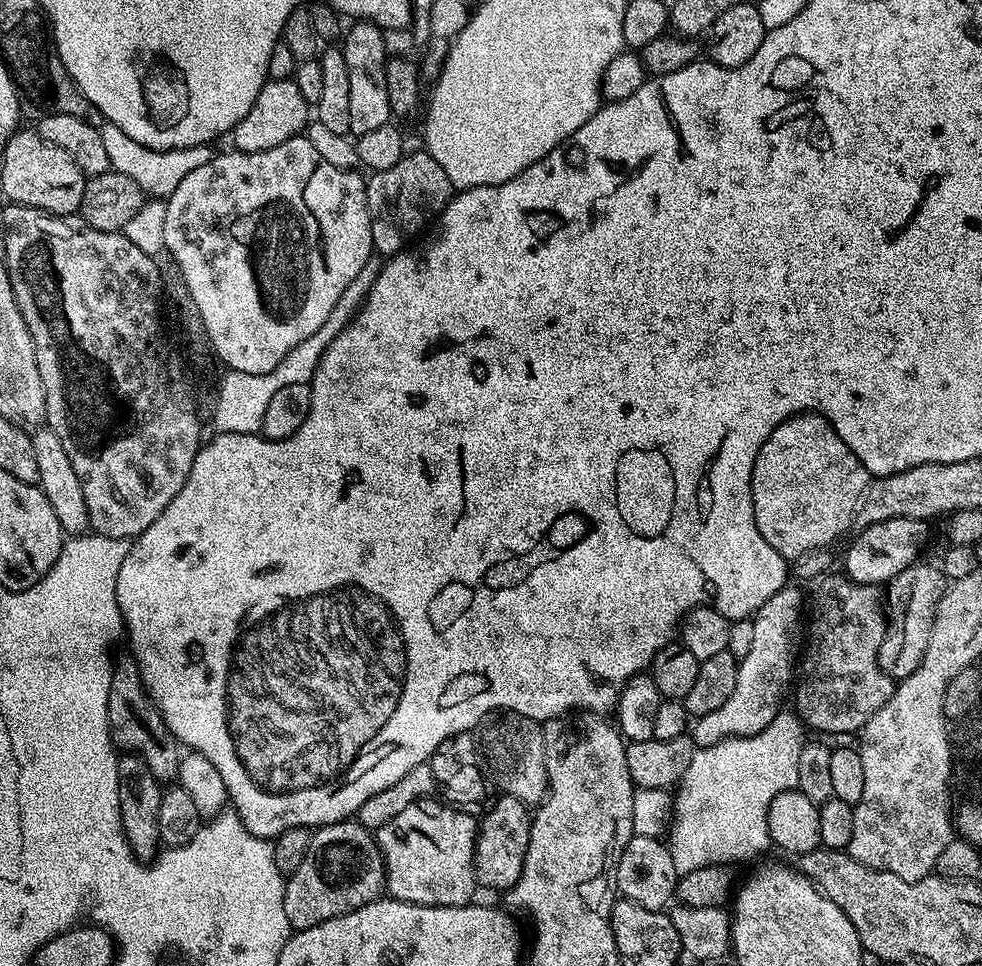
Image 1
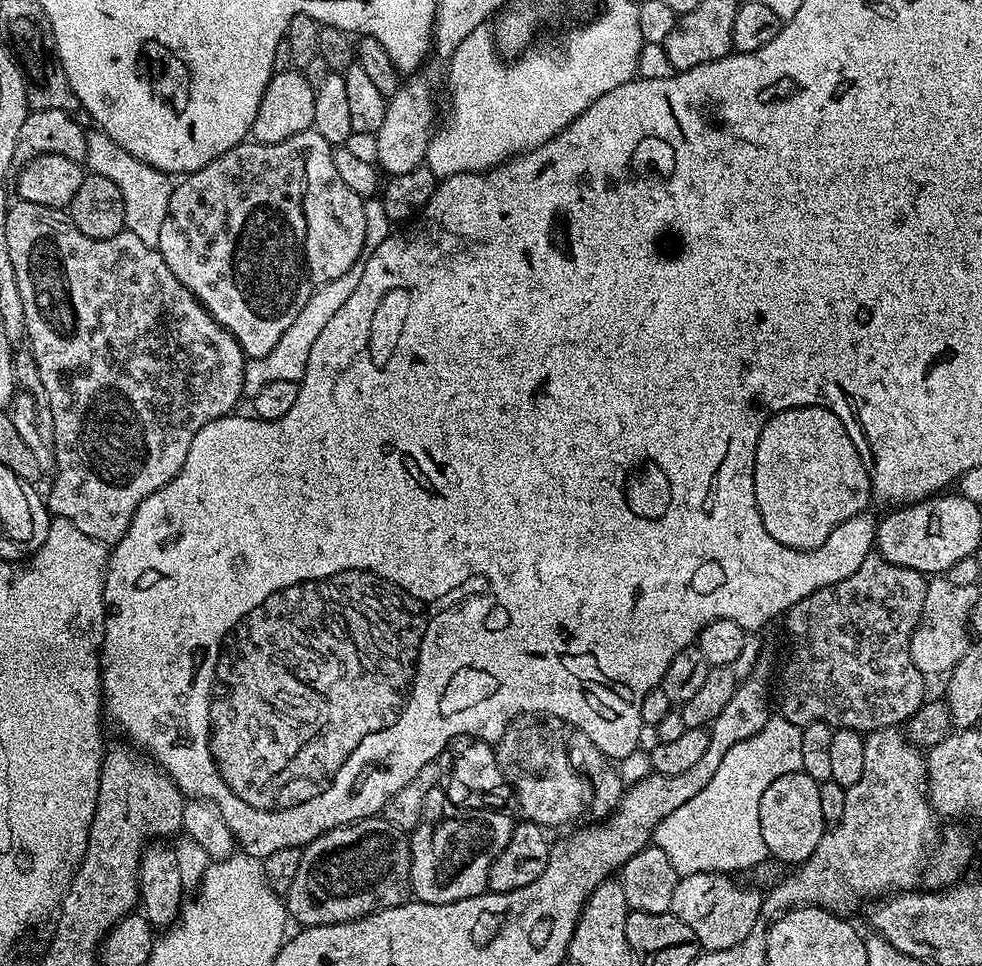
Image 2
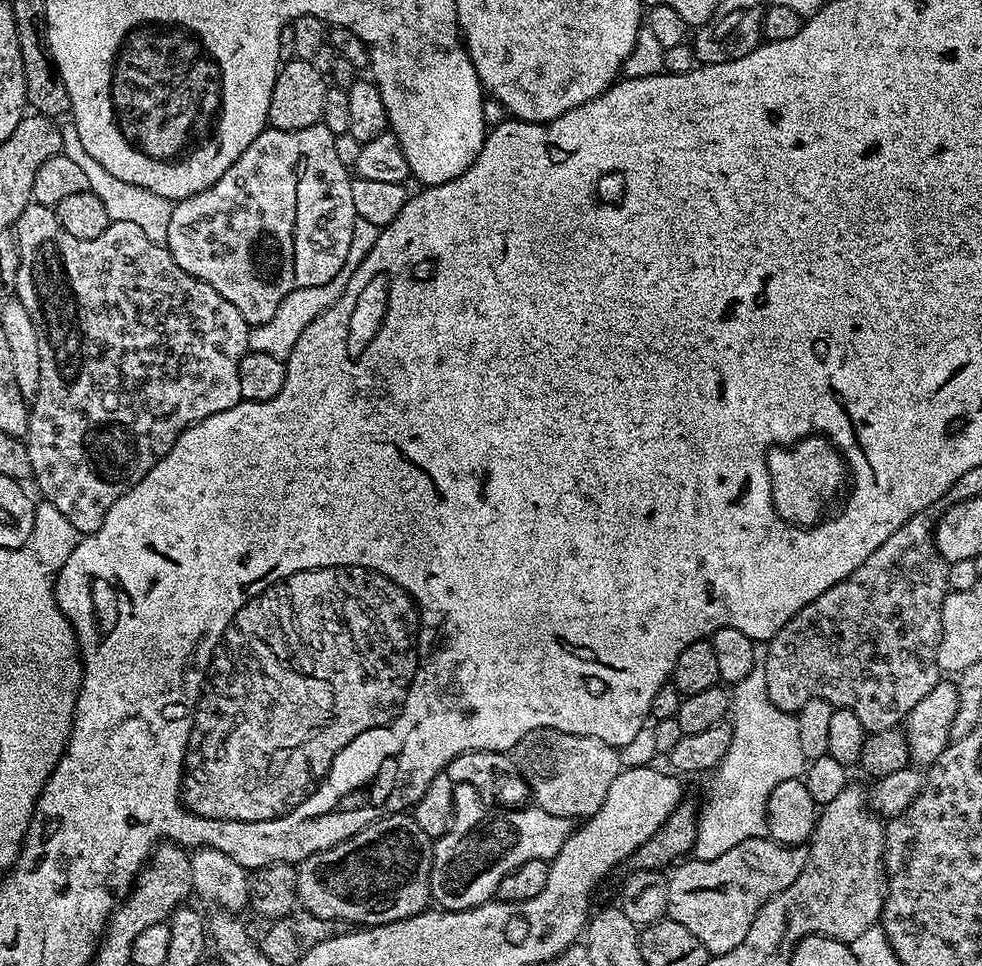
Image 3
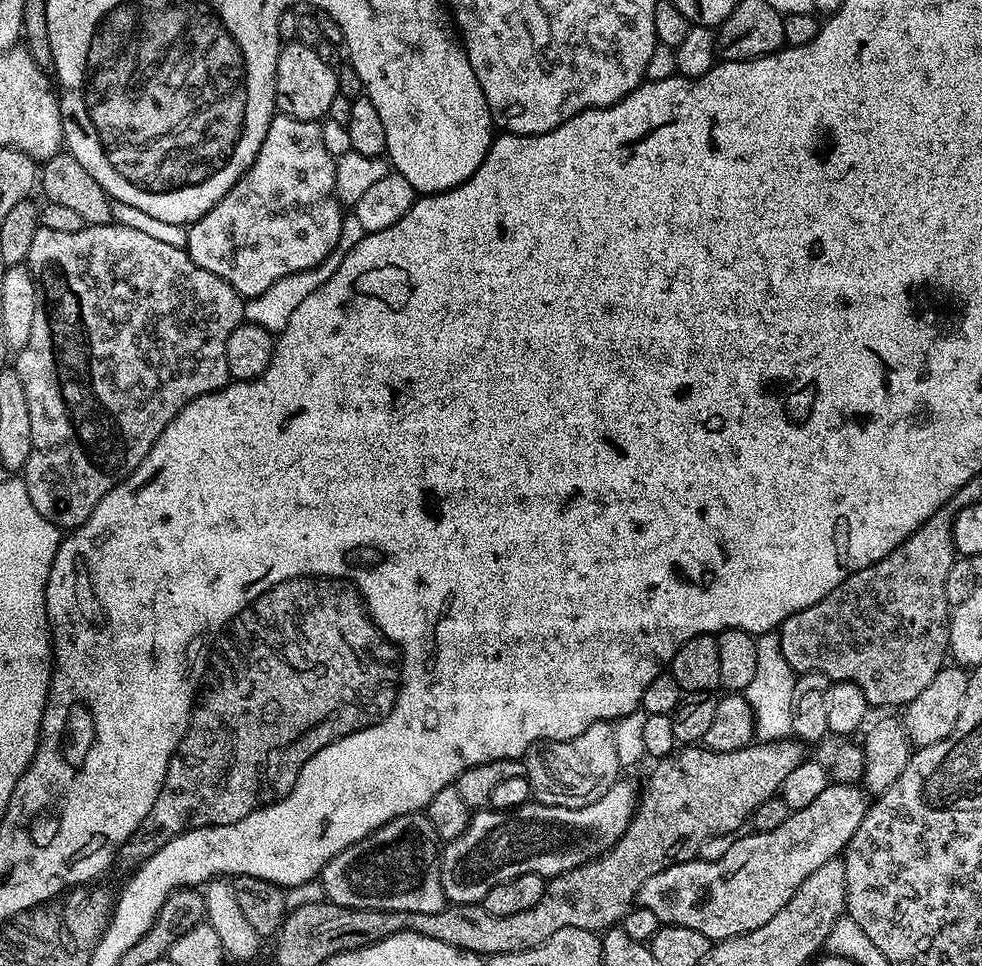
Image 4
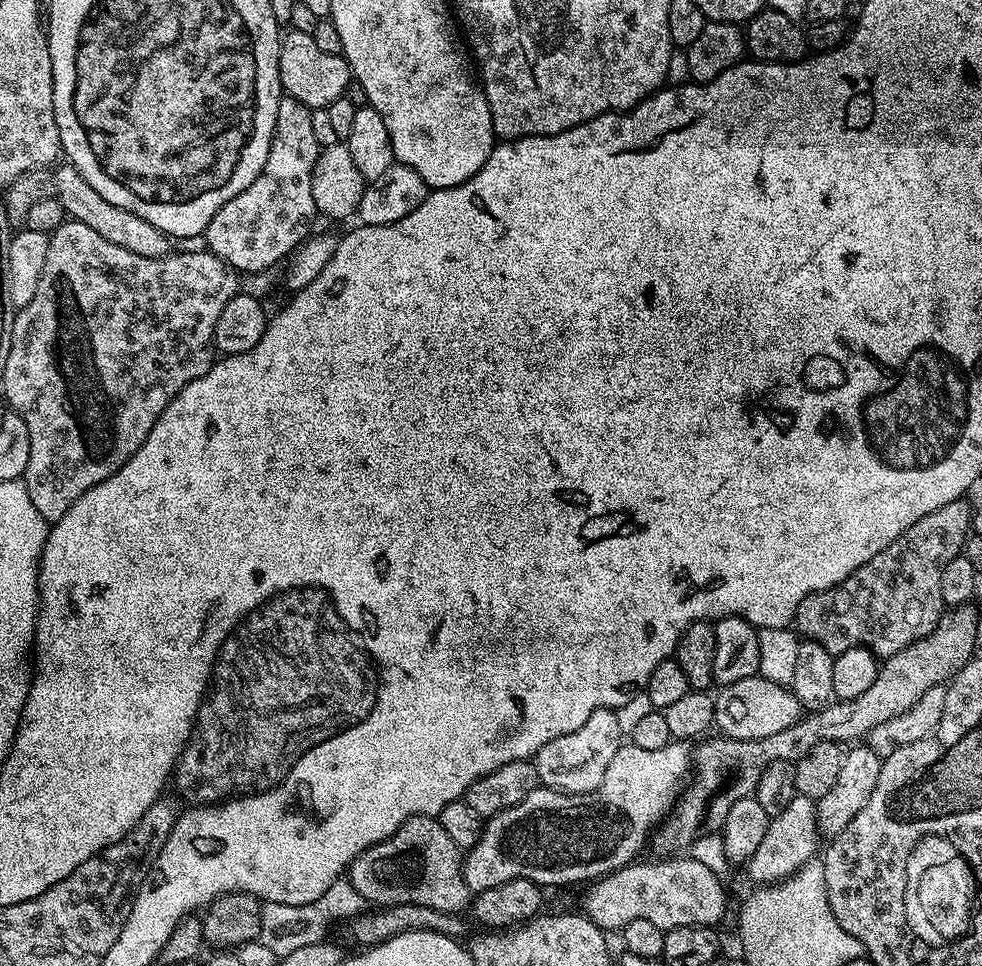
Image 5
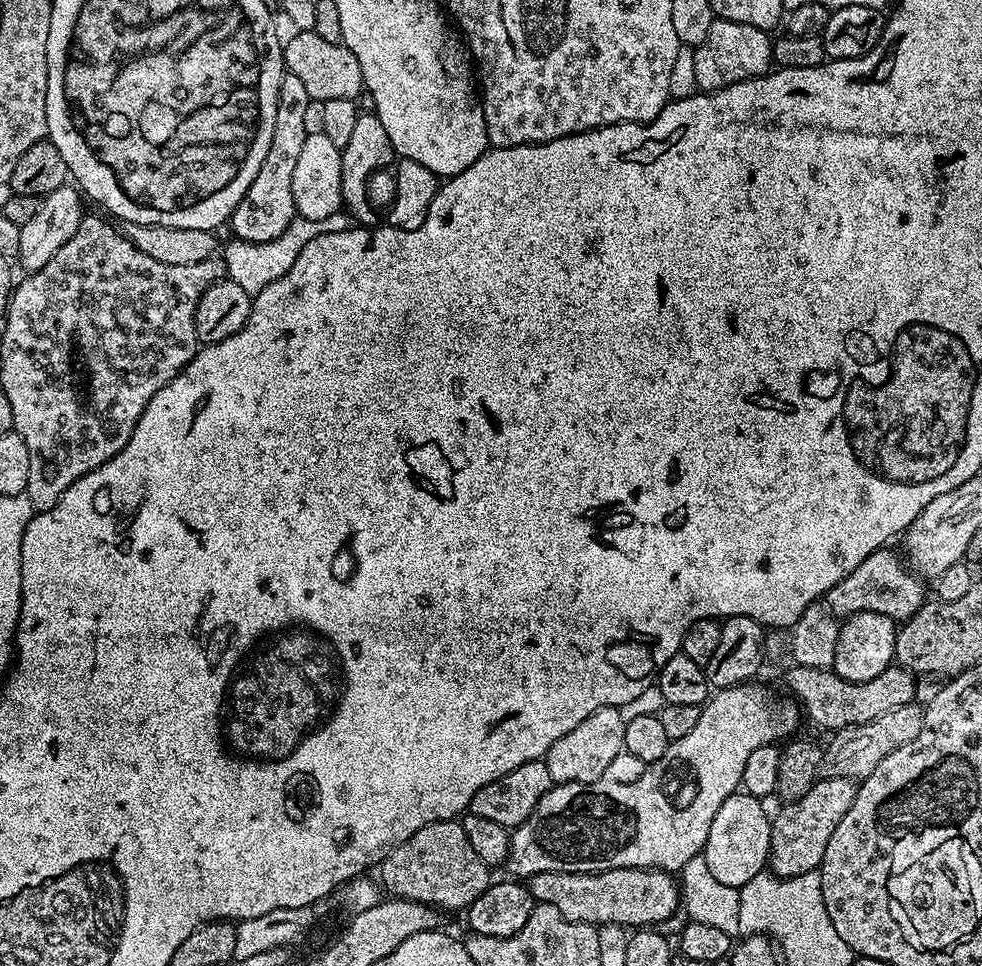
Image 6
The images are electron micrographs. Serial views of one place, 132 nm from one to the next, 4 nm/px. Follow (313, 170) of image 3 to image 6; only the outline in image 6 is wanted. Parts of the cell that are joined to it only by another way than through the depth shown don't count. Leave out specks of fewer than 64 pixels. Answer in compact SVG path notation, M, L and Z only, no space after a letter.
M285 71L278 86L278 110L274 114L274 134L270 150L266 150L266 158L262 158L262 166L258 174L254 174L254 182L250 182L250 190L246 190L242 202L238 202L230 221L233 232L231 235L235 239L250 243L270 242L297 218L294 206L294 170L302 145L308 137L305 111L310 107L311 101L310 94L306 94L306 86L302 86L302 78L294 78L292 72Z

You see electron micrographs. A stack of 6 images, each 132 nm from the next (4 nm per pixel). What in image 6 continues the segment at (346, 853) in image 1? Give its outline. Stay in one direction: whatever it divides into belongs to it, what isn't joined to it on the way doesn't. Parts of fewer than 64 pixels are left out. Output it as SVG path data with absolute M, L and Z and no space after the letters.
M459 819L439 820L422 826L418 834L410 834L402 846L393 848L386 859L380 861L379 872L379 883L389 897L430 904L437 910L467 910L474 898L485 892L494 880L488 864L482 862L474 846L470 846Z

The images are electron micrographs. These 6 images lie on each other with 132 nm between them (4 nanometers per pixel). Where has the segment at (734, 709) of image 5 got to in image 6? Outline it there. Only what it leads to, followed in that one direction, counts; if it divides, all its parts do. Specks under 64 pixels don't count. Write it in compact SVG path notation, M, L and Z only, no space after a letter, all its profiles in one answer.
M792 666L788 672L788 688L803 715L808 716L820 728L839 730L882 718L898 706L906 706L917 699L916 684L913 673L907 668L893 666L882 670L878 678L870 682L846 682L839 674L826 668L801 668Z

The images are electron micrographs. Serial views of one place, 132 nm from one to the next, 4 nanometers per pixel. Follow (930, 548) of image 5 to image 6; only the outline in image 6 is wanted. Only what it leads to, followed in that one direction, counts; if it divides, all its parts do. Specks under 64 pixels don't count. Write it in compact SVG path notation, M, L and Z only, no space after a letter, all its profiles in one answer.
M885 546L870 554L866 562L854 566L854 570L850 570L850 574L846 574L838 586L827 592L826 607L833 616L847 618L855 612L873 612L903 622L909 620L926 603L925 581L908 567L899 551L891 552L890 549Z

